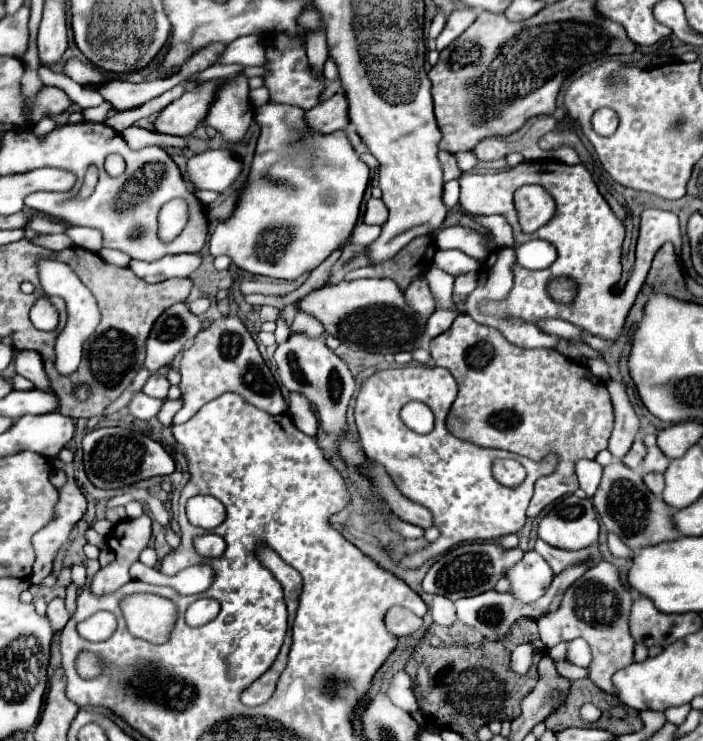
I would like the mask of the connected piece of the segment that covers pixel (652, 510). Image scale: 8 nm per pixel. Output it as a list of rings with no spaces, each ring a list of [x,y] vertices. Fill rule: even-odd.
[[[618,459],[604,467],[604,475],[596,495],[592,497],[592,503],[608,531],[614,531],[632,551],[638,551],[646,545],[658,545],[662,541],[672,541],[678,537],[678,531],[674,529],[674,523],[670,519],[670,507],[662,499],[654,497],[646,489],[642,477],[636,471],[622,465]]]

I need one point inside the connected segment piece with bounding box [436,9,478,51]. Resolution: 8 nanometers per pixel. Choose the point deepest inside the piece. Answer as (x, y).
(459, 20)

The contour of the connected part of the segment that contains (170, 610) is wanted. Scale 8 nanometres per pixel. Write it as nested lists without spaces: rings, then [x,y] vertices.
[[[153,594],[127,596],[120,607],[132,635],[150,643],[164,643],[168,639],[176,619],[172,601]]]

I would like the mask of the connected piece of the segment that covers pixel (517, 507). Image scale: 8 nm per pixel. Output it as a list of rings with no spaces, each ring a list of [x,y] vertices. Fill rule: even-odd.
[[[404,367],[376,371],[362,383],[356,399],[354,417],[366,455],[384,466],[404,497],[424,505],[432,514],[433,525],[440,529],[442,539],[438,537],[428,547],[408,553],[396,561],[398,567],[406,571],[420,569],[426,561],[452,549],[458,543],[492,541],[522,529],[526,523],[526,507],[532,499],[532,487],[536,479],[550,475],[558,465],[556,453],[554,461],[530,461],[528,457],[510,451],[478,447],[448,433],[446,415],[456,395],[458,383],[448,369]],[[408,401],[422,401],[432,409],[436,415],[432,433],[418,435],[402,423],[399,412]],[[494,459],[516,459],[526,467],[526,479],[514,489],[500,485],[492,475]]]

